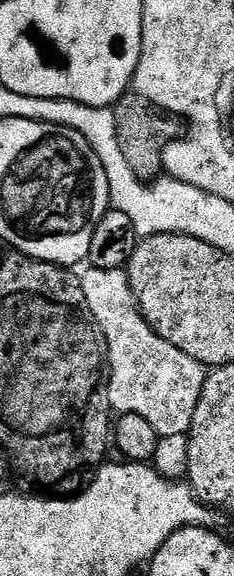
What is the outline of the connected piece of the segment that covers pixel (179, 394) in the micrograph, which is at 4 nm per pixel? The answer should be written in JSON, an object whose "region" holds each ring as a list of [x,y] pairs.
{"region":[[[121,268],[87,270],[80,280],[86,305],[102,332],[108,354],[109,408],[118,415],[142,415],[162,439],[189,434],[202,388],[208,381],[207,370],[196,359],[184,355],[180,347],[172,347],[172,343],[156,335],[139,311],[130,279]]]}

